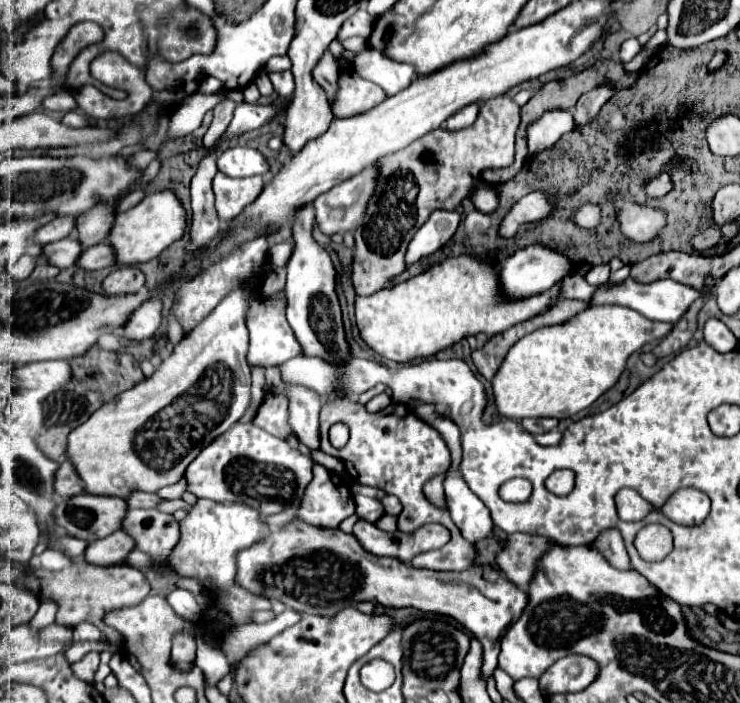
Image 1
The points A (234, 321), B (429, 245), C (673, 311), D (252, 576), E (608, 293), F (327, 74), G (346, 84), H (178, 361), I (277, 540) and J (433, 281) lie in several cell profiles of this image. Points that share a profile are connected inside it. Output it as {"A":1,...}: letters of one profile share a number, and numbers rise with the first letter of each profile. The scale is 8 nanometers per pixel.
{"A":1,"B":2,"C":3,"D":4,"E":3,"F":5,"G":6,"H":1,"I":4,"J":7}

